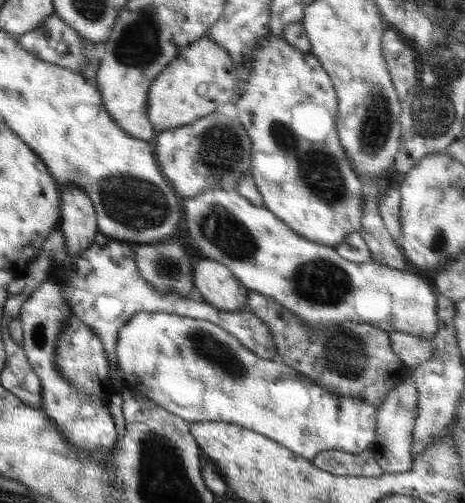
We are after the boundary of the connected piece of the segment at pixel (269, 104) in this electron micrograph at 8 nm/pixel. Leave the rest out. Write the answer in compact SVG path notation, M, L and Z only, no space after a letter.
M269 34L259 43L253 48L248 85L240 99L234 102L239 121L252 141L250 174L262 195L264 207L304 239L334 247L348 234L360 230L365 201L362 184L350 168L338 138L338 101L332 79L312 53L299 51L281 36Z

